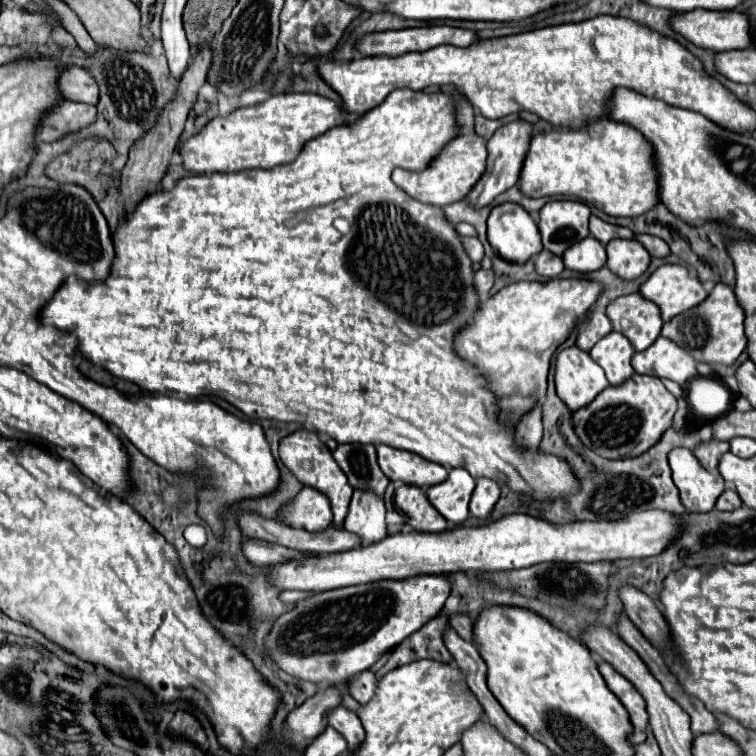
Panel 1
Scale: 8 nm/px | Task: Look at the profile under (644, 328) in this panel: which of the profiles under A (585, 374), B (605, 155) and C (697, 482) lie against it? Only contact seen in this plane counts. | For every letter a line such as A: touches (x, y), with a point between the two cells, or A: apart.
A: apart
B: apart
C: apart

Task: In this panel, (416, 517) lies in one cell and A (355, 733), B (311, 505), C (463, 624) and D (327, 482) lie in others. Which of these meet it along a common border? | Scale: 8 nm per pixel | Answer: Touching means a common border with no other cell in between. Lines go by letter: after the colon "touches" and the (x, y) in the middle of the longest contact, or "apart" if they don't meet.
A: apart
B: apart
C: apart
D: apart

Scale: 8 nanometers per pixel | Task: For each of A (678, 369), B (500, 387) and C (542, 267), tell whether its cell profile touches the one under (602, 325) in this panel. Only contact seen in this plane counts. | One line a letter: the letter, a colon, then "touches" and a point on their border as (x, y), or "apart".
A: apart
B: touches (585, 320)
C: apart

